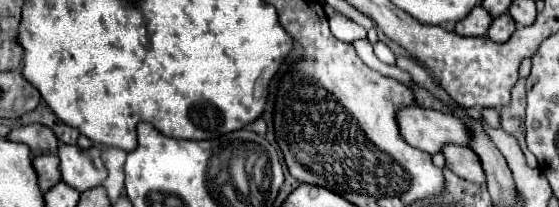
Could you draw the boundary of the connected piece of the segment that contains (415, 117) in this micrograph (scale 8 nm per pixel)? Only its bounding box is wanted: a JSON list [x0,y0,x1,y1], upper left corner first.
[397,105,469,155]

